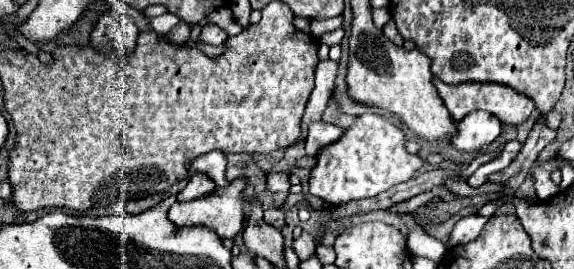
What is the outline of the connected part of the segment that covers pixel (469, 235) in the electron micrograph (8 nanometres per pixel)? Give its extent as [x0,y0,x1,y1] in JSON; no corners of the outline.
[448,215,486,247]

